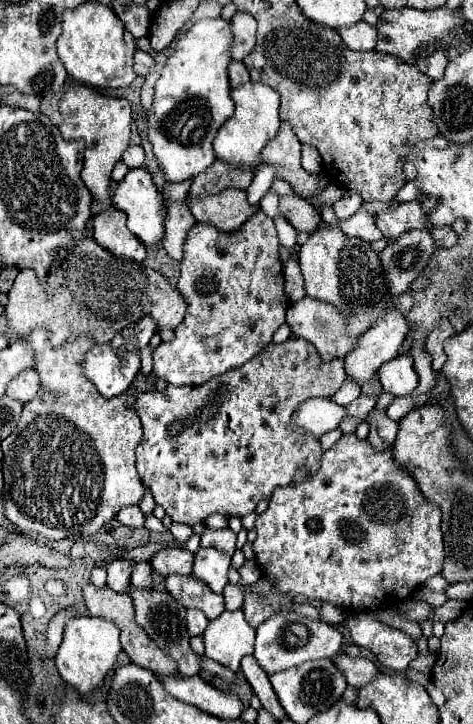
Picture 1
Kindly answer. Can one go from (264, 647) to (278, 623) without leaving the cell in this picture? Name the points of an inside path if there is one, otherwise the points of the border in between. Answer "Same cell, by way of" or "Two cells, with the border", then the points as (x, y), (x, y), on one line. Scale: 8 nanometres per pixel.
Same cell, by way of (258, 646)

